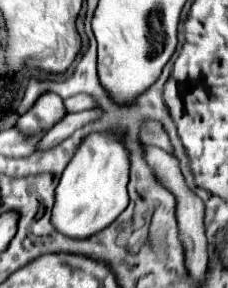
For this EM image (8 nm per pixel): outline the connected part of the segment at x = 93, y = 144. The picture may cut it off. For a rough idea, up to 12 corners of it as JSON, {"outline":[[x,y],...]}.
{"outline":[[125,131],[87,135],[61,173],[53,223],[73,239],[129,205]]}

